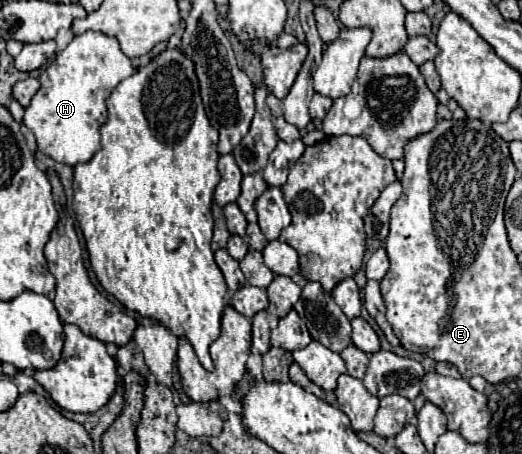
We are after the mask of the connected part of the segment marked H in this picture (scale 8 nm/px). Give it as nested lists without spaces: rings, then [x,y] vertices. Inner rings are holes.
[[[86,31],[60,51],[40,75],[40,89],[26,107],[24,125],[32,129],[38,149],[54,161],[74,167],[88,161],[100,149],[100,125],[106,121],[106,97],[136,69],[118,45],[118,39]]]

